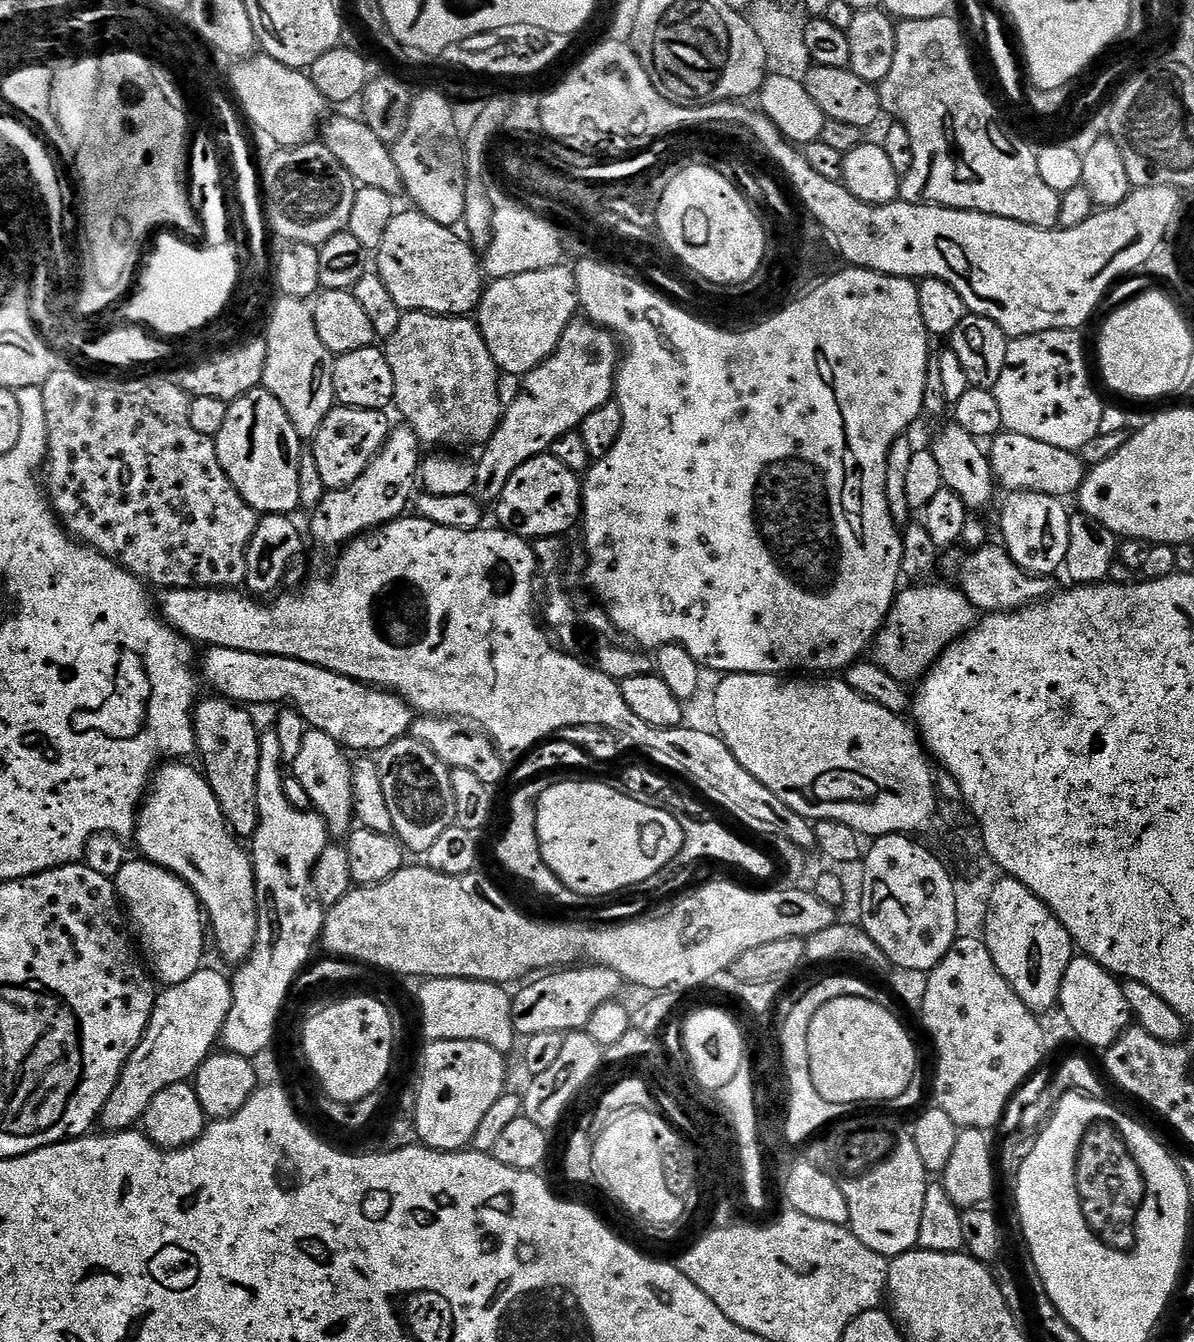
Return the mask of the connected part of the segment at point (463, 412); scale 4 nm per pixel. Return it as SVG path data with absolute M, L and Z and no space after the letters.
M404 312L401 324L394 335L387 339L385 344L388 345L383 345L382 351L385 358L390 362L390 370L394 370L395 407L397 409L400 407L400 412L404 415L403 423L414 430L414 434L420 440L421 445L437 444L438 447L444 448L440 450L450 450L446 448L472 448L475 444L480 444L479 446L487 445L492 435L500 428L500 421L506 408L500 404L499 400L499 386L502 373L496 367L494 358L490 354L490 350L480 333L479 323L475 319L462 316L435 316L429 312Z

